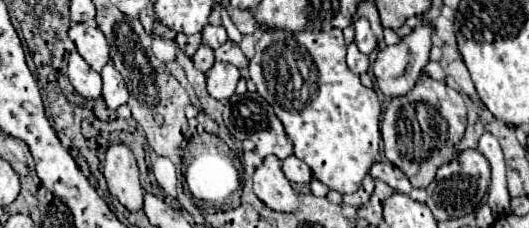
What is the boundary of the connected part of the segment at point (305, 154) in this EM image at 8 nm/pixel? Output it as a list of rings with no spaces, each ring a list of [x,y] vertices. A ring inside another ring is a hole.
[[[332,28],[330,32],[270,32],[270,30],[262,32],[262,38],[256,44],[256,54],[250,60],[250,78],[254,80],[254,84],[258,88],[256,92],[274,108],[278,120],[282,122],[288,138],[294,144],[294,156],[298,156],[300,160],[304,160],[308,164],[308,168],[312,170],[312,178],[324,182],[330,190],[336,190],[340,194],[352,194],[352,192],[356,192],[360,188],[364,176],[368,174],[374,158],[378,156],[378,142],[380,142],[380,126],[378,126],[378,120],[380,120],[380,102],[378,102],[376,92],[372,88],[362,86],[360,84],[360,78],[354,76],[354,72],[350,72],[346,68],[346,44],[344,44],[344,38],[342,38],[342,30]]]

